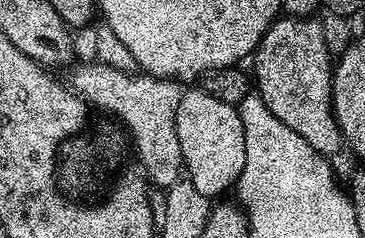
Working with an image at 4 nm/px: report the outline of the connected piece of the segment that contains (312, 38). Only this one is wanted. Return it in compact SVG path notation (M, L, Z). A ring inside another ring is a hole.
M278 17L262 37L252 63L256 94L276 119L283 121L287 129L299 133L299 137L303 137L303 141L321 155L334 157L340 153L341 147L343 151L341 130L333 116L335 63L327 49L327 41L323 41L320 18Z

